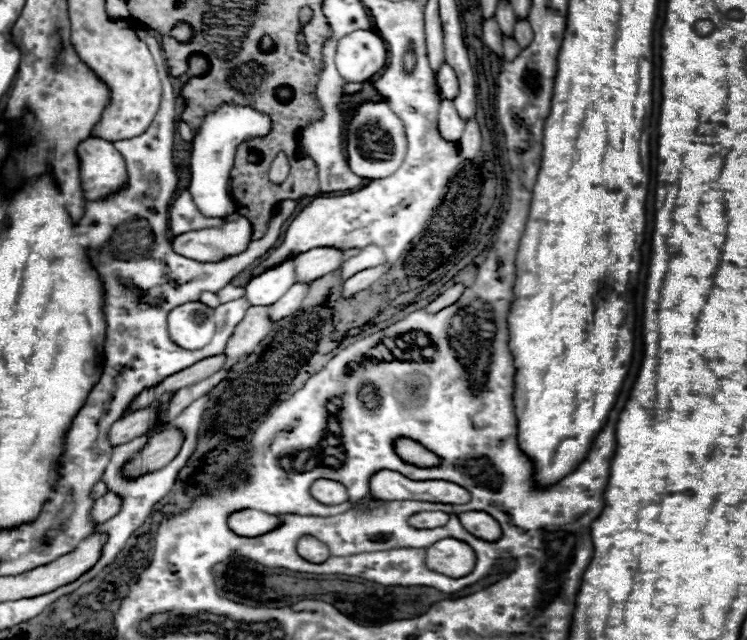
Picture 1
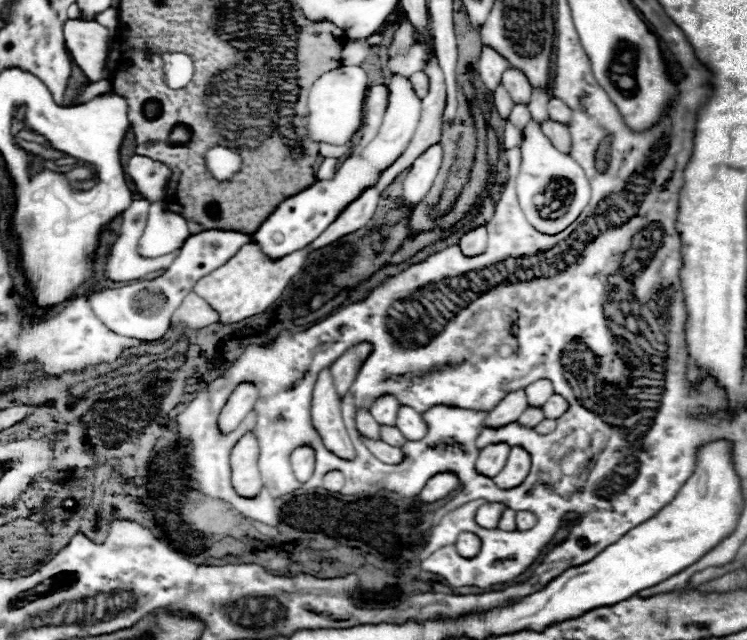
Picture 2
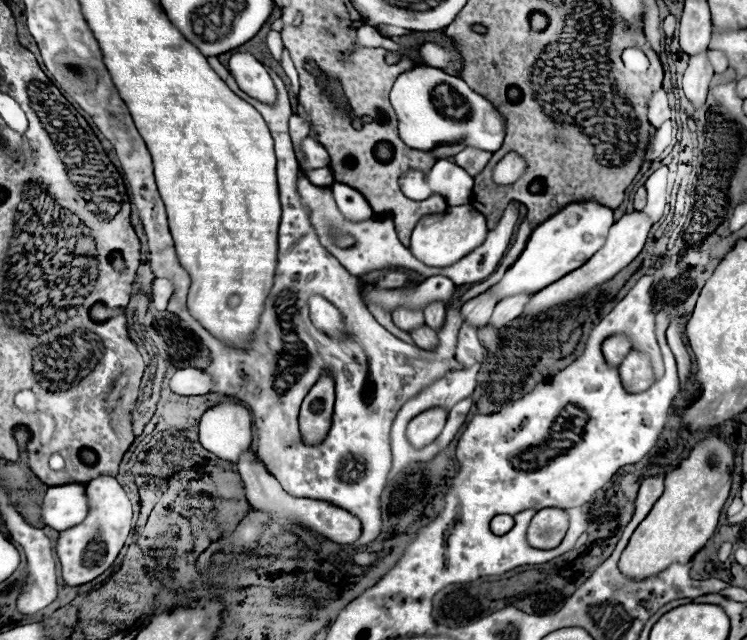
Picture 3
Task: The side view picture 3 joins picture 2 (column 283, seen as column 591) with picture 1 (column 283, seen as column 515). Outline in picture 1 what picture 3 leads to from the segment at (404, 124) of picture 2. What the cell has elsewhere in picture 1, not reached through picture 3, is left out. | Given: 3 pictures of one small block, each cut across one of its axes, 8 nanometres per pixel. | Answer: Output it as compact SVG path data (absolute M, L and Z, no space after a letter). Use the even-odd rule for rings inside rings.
M288 260L248 282L246 286L248 302L252 306L270 306L276 300L280 300L280 296L284 296L284 292L288 292L292 284L294 284L294 262Z

